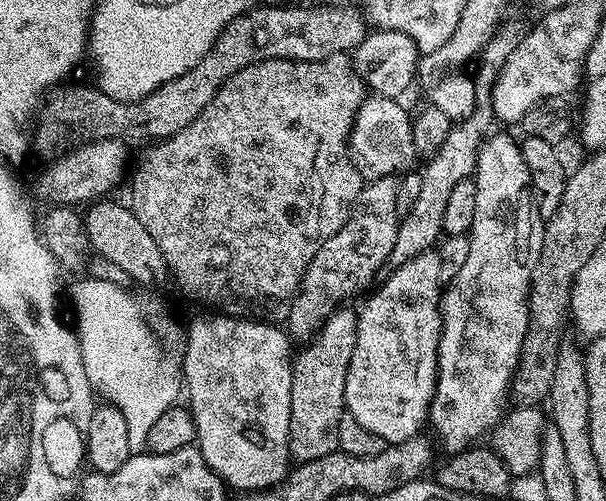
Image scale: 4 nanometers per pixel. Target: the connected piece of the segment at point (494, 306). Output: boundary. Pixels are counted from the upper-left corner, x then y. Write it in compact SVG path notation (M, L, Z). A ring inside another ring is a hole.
M490 134L488 138L486 138L485 142L482 143L481 148L479 149L479 153L477 154L477 169L475 172L475 182L477 188L475 189L475 221L471 225L471 229L469 230L469 244L471 245L471 253L467 253L467 261L463 261L463 265L459 269L459 273L455 273L455 277L452 279L449 284L444 288L442 297L441 297L441 336L439 337L439 349L437 350L437 384L435 385L435 393L433 394L433 400L431 401L431 405L429 406L429 417L427 420L428 426L431 428L433 426L433 431L437 434L436 442L439 444L441 442L441 447L445 450L444 454L446 456L454 455L455 453L459 453L460 451L466 451L468 447L474 446L478 441L484 440L481 439L490 434L493 428L500 423L501 418L505 416L507 412L507 408L511 403L511 384L513 381L513 374L517 372L517 365L521 361L521 346L523 345L523 337L527 329L529 328L529 286L531 285L531 273L535 269L535 261L539 261L539 249L543 245L543 223L537 214L537 208L533 205L533 190L529 188L529 174L527 173L527 163L523 161L523 153L521 152L521 144L515 138L512 139L509 135L493 135Z

